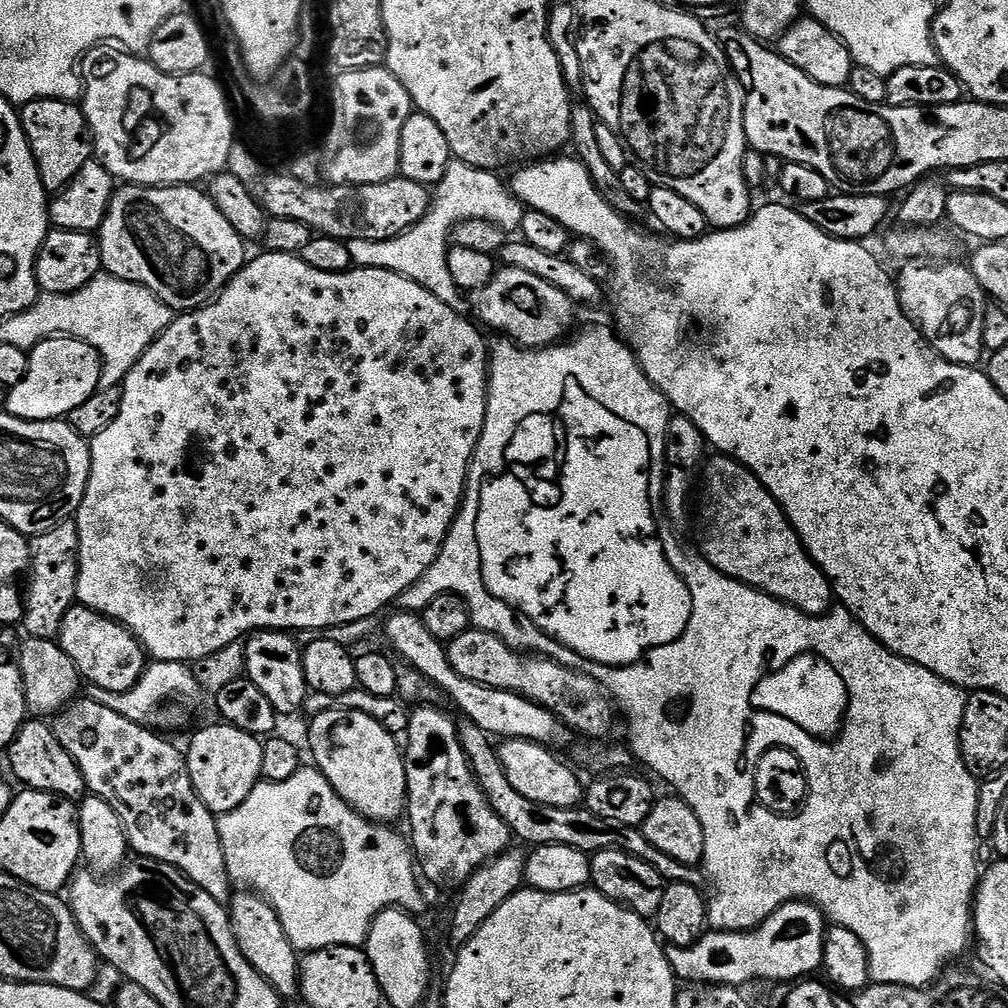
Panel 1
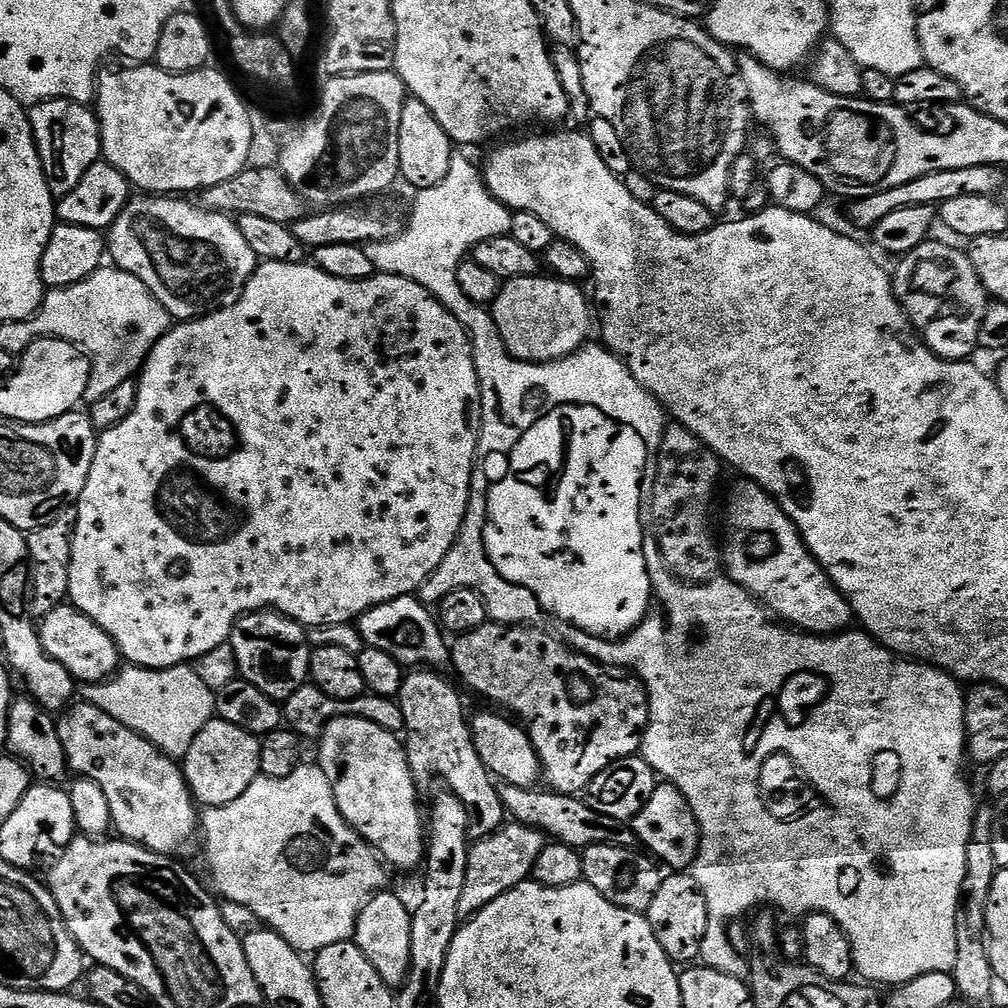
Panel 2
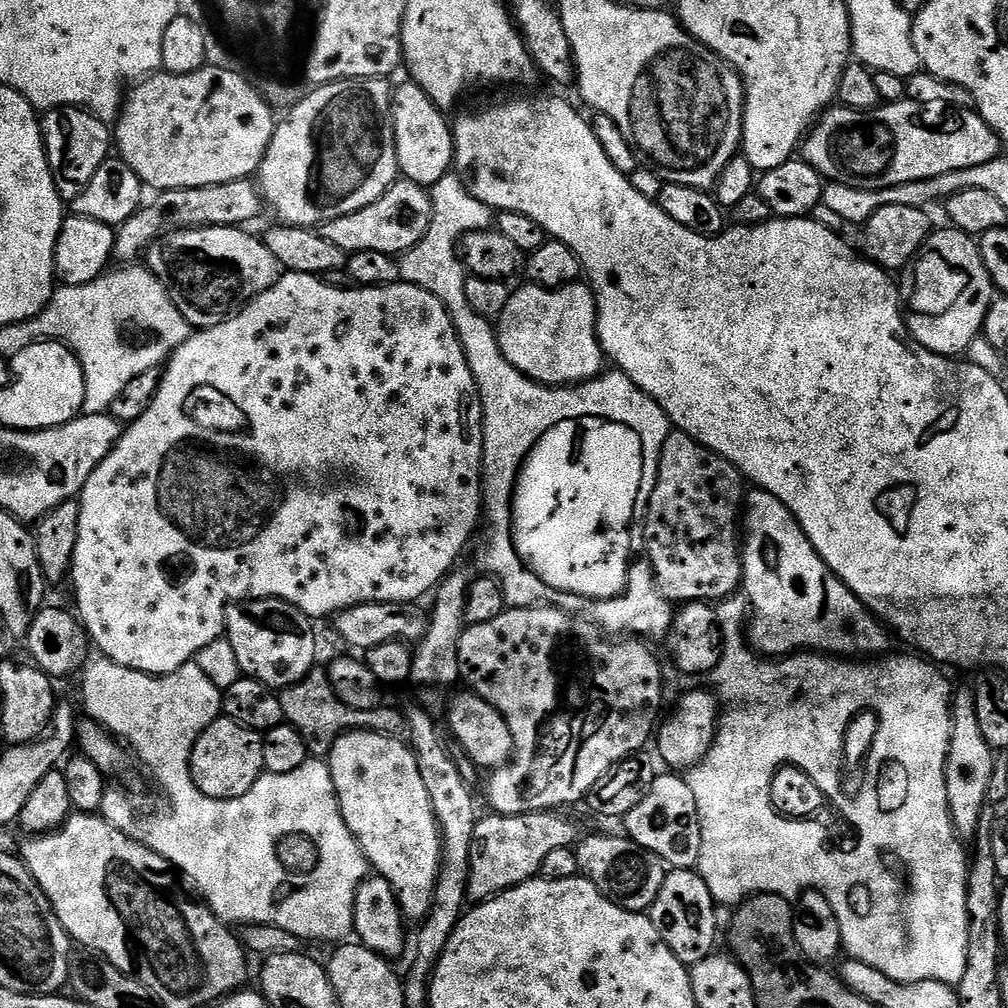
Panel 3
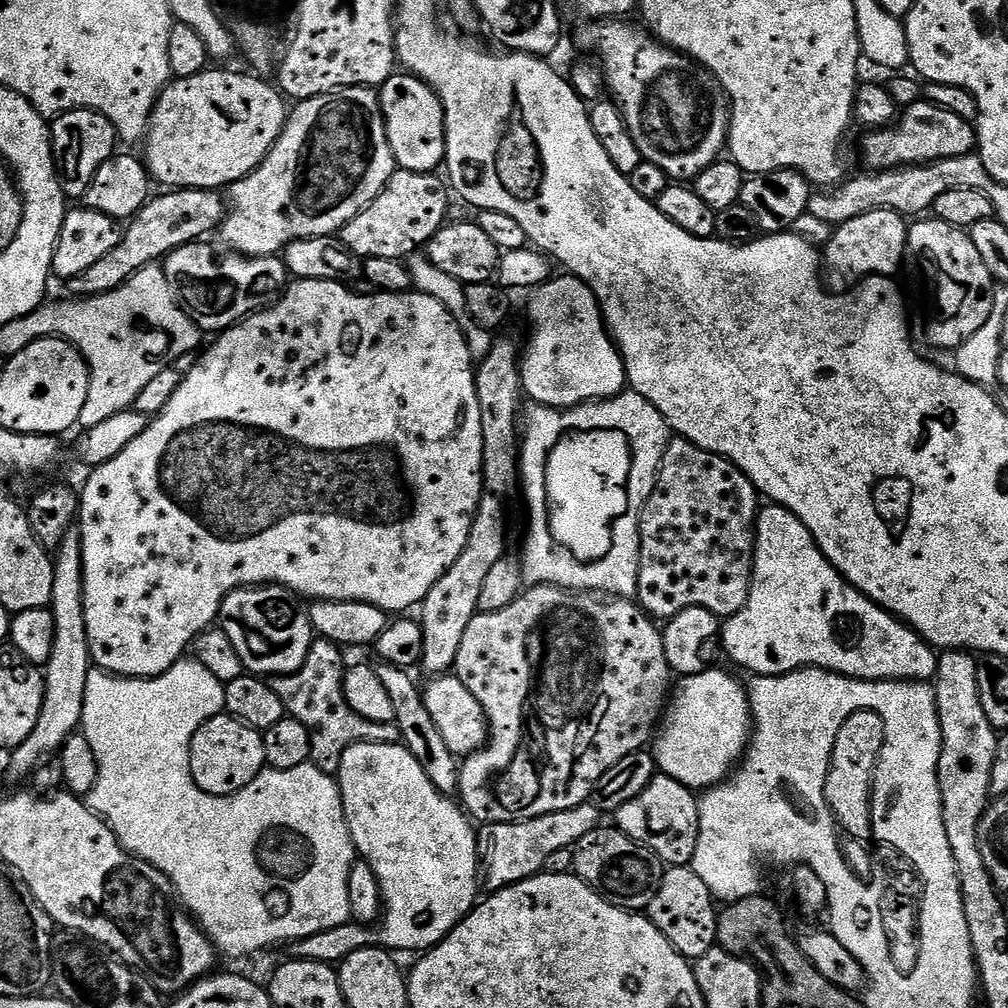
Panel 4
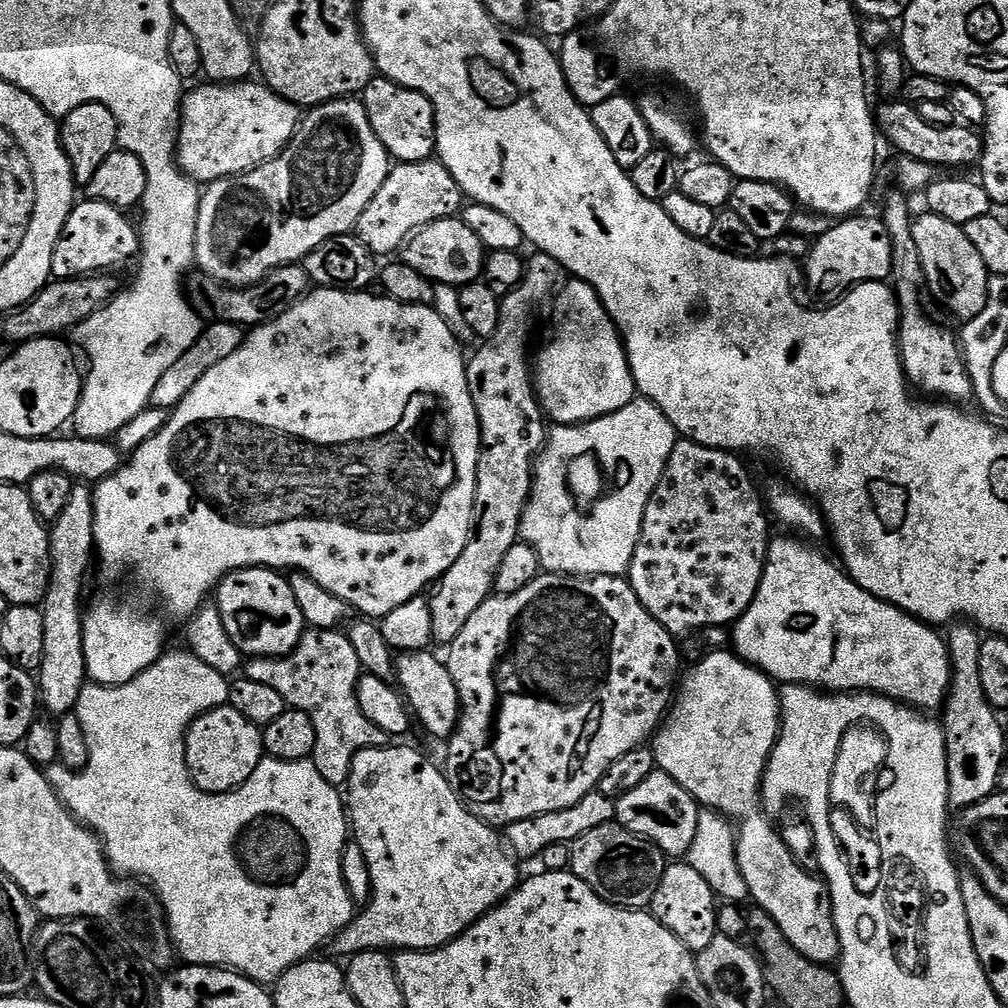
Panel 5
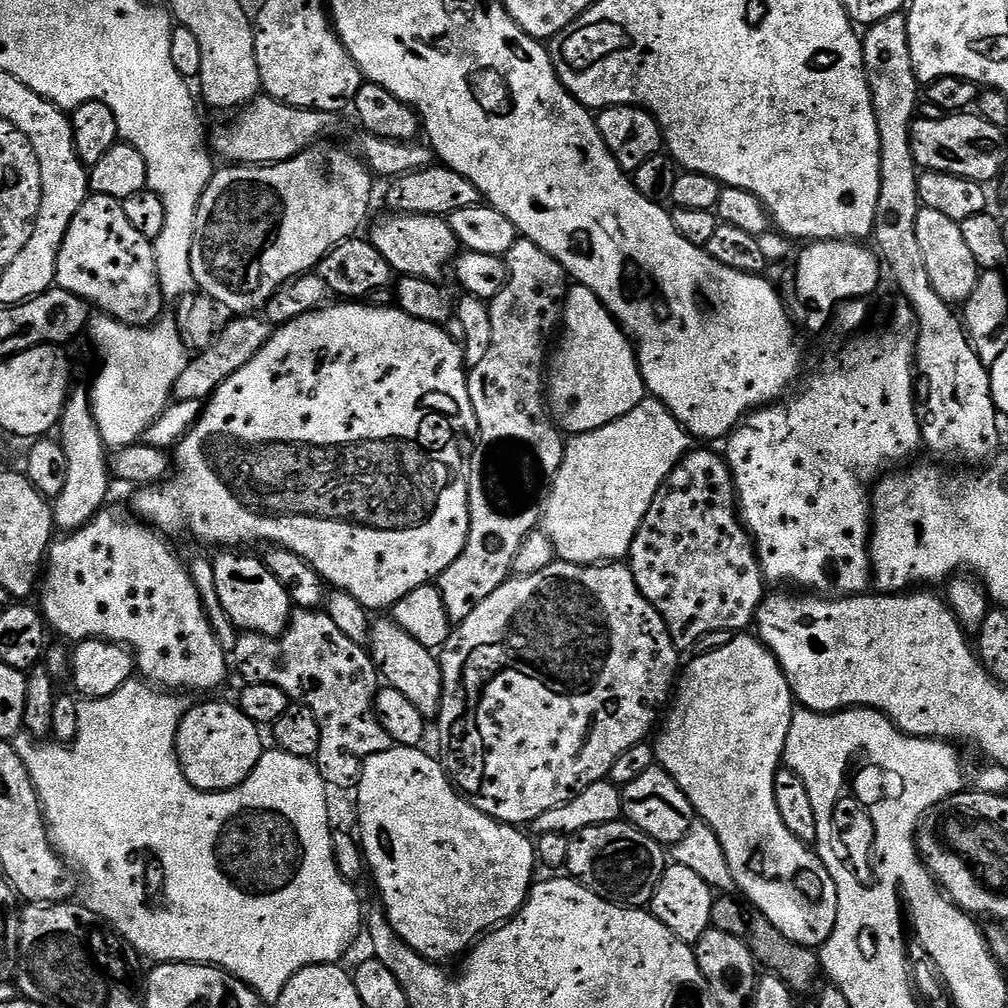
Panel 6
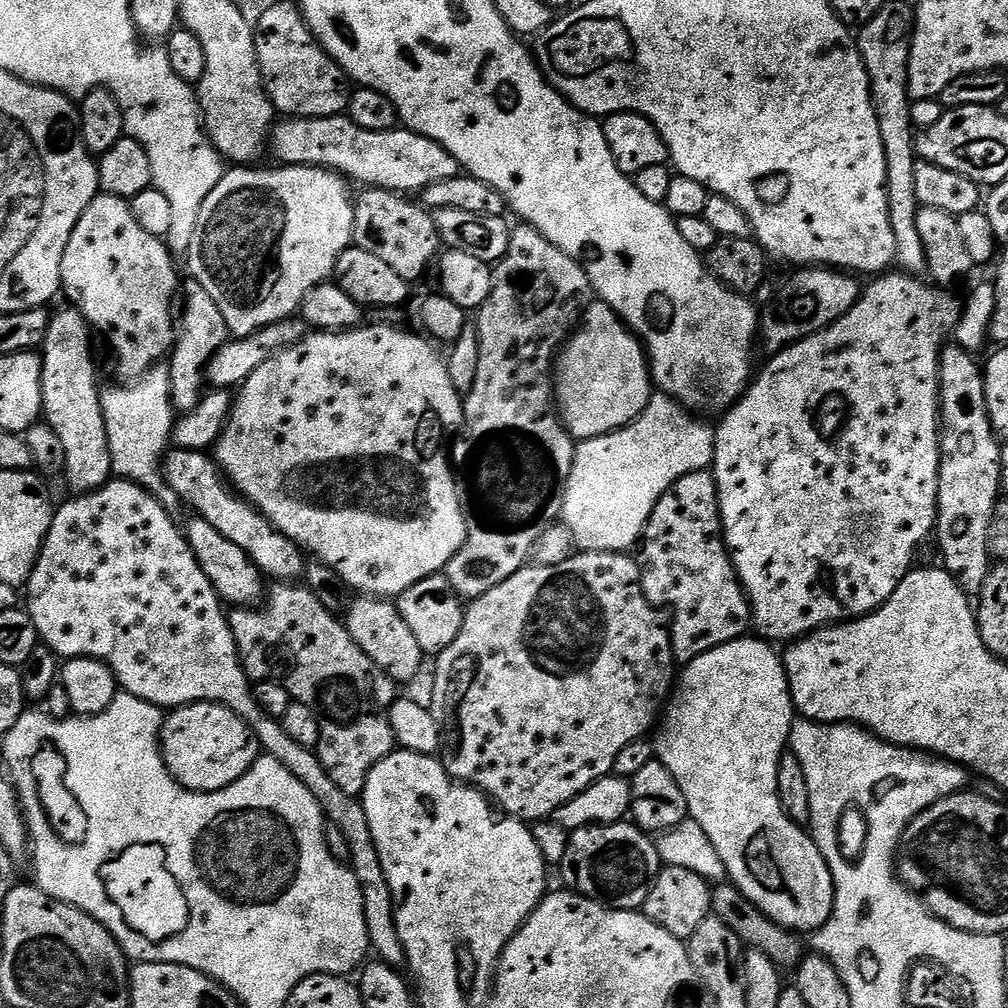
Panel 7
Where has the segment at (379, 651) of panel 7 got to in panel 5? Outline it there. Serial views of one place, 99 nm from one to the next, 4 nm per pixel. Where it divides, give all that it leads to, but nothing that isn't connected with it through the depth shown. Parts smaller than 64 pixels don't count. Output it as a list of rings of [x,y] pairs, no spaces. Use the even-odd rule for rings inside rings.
[[[431,651],[405,652],[395,657],[395,683],[402,693],[413,717],[432,736],[441,742],[447,741],[456,730],[460,720],[460,699],[458,686],[454,686],[454,678],[450,678],[450,670],[443,659],[432,656]]]

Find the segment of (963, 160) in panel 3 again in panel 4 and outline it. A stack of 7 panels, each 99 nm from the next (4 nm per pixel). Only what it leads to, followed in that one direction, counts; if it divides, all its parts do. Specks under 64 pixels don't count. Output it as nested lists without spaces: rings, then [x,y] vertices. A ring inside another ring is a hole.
[[[917,102],[903,109],[902,115],[891,126],[867,133],[868,137],[860,144],[860,160],[865,164],[865,169],[872,172],[887,172],[889,168],[907,168],[910,164],[933,164],[942,158],[967,156],[977,147],[977,129],[958,114],[950,114],[950,110],[939,108],[937,104]]]

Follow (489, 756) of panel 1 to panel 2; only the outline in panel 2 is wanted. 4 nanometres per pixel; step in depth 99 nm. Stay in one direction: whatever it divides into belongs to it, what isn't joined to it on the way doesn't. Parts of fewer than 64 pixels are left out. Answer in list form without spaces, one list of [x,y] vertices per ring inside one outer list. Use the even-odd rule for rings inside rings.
[[[501,783],[499,790],[504,811],[515,823],[536,828],[557,844],[583,850],[595,844],[617,844],[630,848],[637,843],[636,833],[625,821],[600,816],[598,810],[590,810],[588,803],[575,795],[551,790],[540,792],[506,783]]]

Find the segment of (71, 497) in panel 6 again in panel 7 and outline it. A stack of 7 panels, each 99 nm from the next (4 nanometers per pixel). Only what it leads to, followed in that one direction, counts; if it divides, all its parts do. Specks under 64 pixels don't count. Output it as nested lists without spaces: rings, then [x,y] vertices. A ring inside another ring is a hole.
[[[64,306],[61,312],[51,313],[42,345],[42,416],[66,449],[63,475],[68,476],[71,491],[76,494],[95,492],[114,476],[104,408],[100,405],[102,384],[96,381],[96,360],[92,357],[92,336],[93,329],[84,315],[71,306]]]

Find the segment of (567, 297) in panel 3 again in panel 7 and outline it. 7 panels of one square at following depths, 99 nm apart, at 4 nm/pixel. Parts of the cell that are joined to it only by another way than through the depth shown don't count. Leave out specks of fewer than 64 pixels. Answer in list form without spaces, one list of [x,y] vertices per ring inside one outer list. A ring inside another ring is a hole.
[[[589,303],[554,364],[554,399],[569,436],[579,442],[625,428],[653,395],[645,345],[609,304]]]

